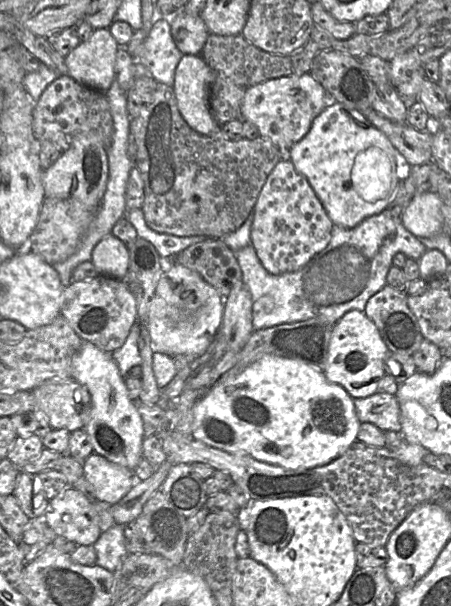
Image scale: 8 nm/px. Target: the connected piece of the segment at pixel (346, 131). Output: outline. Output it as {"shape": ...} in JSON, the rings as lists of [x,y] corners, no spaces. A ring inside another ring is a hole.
{"shape":[[[339,102],[326,107],[313,120],[308,133],[291,148],[290,160],[308,180],[333,225],[349,229],[387,209],[405,173],[402,158],[386,135],[369,123],[361,111]]]}

